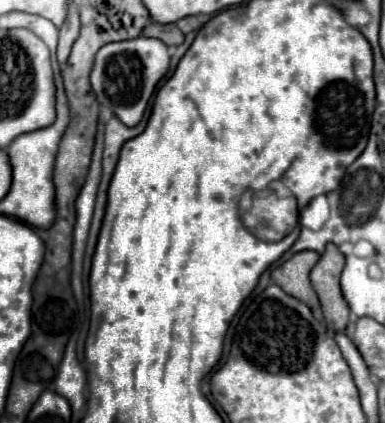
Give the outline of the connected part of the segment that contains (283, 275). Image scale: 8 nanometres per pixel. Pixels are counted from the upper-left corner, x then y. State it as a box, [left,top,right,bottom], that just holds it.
[271,250,323,320]

